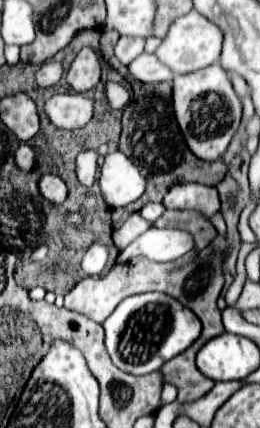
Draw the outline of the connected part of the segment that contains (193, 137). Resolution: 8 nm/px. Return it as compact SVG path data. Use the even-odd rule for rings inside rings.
M212 64L204 70L176 76L172 90L176 118L180 122L184 140L188 142L188 148L202 160L220 160L242 122L242 102L236 96L226 70L220 64Z

